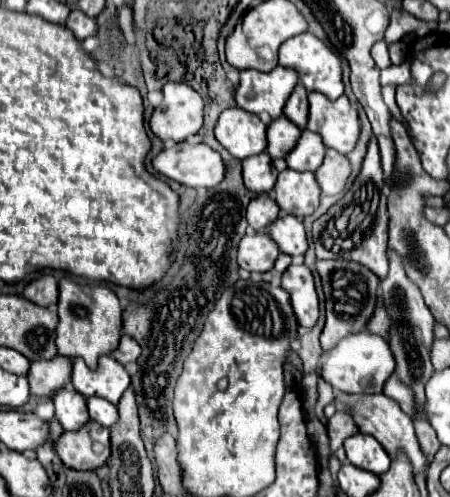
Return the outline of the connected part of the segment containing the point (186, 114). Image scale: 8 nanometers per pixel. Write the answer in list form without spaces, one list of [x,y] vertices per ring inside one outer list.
[[[168,82],[164,86],[164,100],[162,104],[154,110],[152,118],[150,118],[150,128],[152,132],[162,140],[162,142],[184,142],[188,136],[198,134],[198,130],[202,128],[204,122],[204,102],[198,96],[198,92],[194,92],[188,84],[184,82]]]

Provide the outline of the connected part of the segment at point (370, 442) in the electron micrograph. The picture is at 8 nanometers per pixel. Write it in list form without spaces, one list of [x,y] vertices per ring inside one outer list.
[[[358,432],[344,442],[344,448],[346,448],[346,456],[348,456],[350,464],[354,464],[362,470],[368,470],[368,472],[380,476],[390,468],[390,458],[374,436]]]

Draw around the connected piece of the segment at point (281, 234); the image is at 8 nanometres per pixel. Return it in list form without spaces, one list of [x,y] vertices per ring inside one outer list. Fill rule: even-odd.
[[[292,214],[278,216],[278,220],[270,224],[268,234],[284,254],[298,256],[298,254],[306,254],[308,250],[308,238],[306,238],[304,224],[300,218]]]

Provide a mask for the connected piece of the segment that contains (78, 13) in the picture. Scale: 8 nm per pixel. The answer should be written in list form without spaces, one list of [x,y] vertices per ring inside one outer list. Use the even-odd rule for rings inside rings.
[[[72,10],[70,16],[68,16],[68,22],[66,26],[74,32],[74,36],[78,40],[84,40],[88,36],[94,36],[98,32],[98,24],[94,18],[86,16],[82,10]]]

